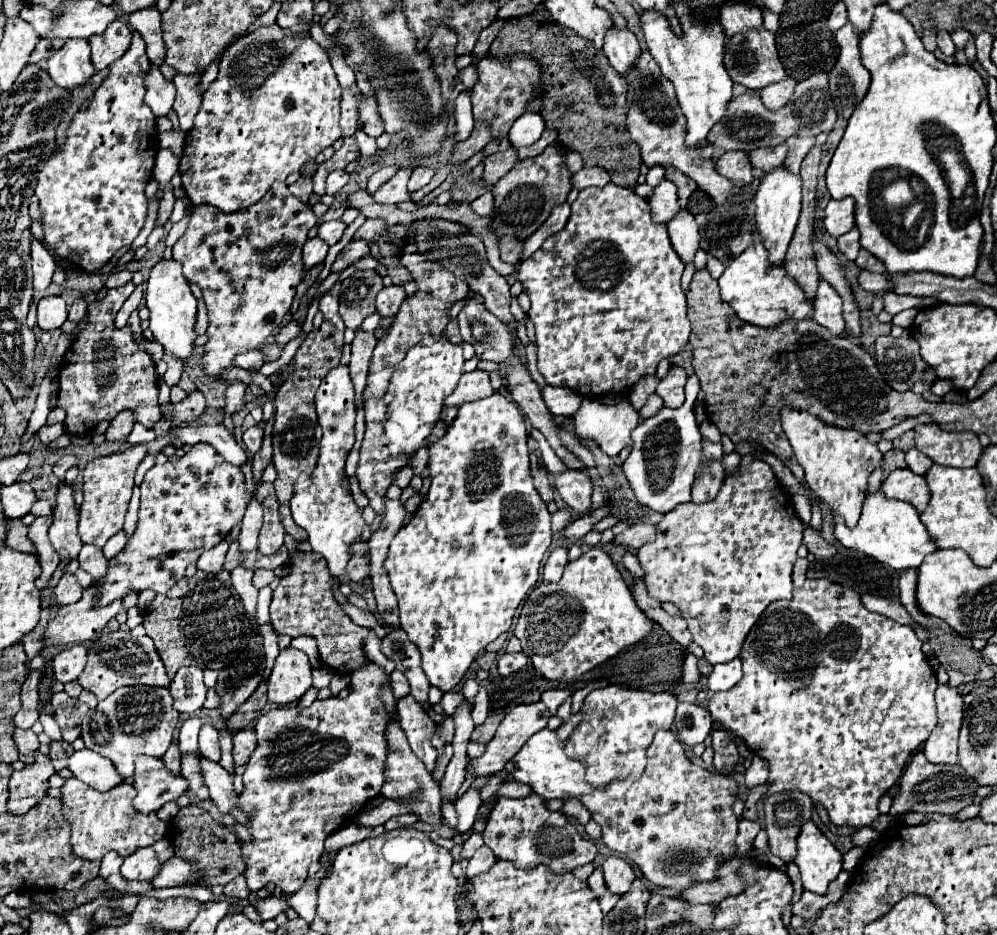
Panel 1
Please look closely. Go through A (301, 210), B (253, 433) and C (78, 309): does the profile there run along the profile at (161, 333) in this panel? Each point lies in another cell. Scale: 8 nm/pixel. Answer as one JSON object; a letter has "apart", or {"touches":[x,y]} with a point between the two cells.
{"A":{"touches":[181,268]},"B":"apart","C":"apart"}

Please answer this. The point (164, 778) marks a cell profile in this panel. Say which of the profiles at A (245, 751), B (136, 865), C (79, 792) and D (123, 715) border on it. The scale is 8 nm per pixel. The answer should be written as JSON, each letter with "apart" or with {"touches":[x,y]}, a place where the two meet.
{"A":"apart","B":"apart","C":{"touches":[135,807]},"D":{"touches":[146,755]}}

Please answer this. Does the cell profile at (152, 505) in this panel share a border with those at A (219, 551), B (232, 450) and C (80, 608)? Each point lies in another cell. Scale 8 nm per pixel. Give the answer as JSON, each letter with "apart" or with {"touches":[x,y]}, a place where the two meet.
{"A":{"touches":[209,549]},"B":{"touches":[216,451]},"C":{"touches":[99,595]}}

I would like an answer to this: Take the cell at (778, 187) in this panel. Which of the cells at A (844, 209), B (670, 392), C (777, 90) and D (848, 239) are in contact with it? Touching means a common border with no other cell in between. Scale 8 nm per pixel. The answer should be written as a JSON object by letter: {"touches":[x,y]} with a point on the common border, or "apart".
{"A":"apart","B":"apart","C":"apart","D":"apart"}

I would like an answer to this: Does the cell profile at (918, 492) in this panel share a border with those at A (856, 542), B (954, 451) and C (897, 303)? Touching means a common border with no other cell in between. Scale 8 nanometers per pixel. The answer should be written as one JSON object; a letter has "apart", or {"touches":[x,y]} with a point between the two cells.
{"A":{"touches":[899,499]},"B":"apart","C":"apart"}

